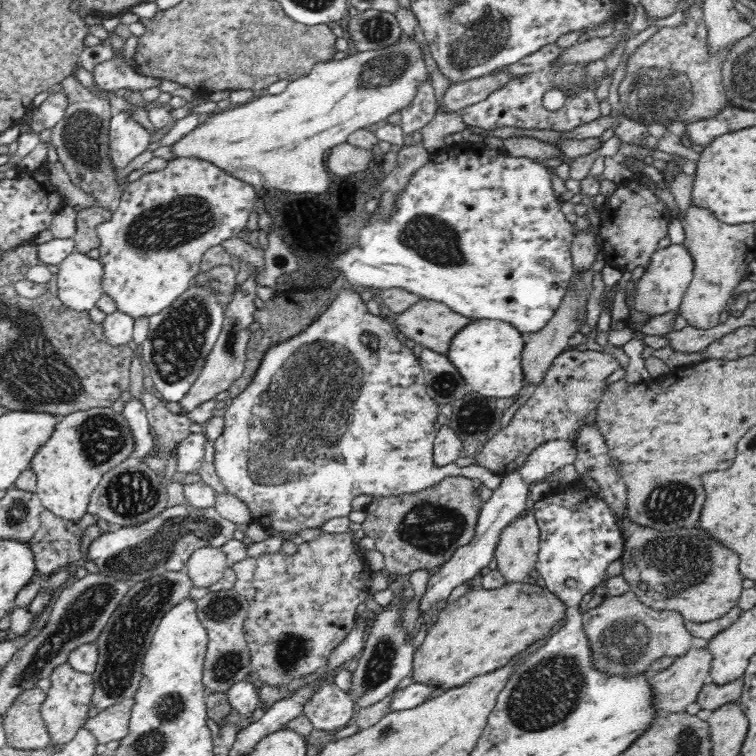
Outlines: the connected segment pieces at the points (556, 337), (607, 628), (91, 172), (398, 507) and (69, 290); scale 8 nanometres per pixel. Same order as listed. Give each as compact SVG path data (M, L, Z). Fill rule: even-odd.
M592 269L582 271L581 273L574 272L572 278L569 280L569 287L556 310L555 315L550 321L541 328L540 331L530 334L530 342L525 344L522 354L522 371L524 371L524 381L528 384L533 383L535 386L540 384L544 378L548 368L552 366L552 362L570 347L570 338L585 324L586 302L590 292L592 292L592 278L594 272Z
M632 591L607 595L598 607L587 609L583 614L583 627L590 641L594 666L606 673L622 675L648 672L652 661L663 656L682 656L692 646L693 638L685 621L678 611L645 606Z
M76 66L70 76L62 80L62 91L68 97L68 108L64 118L51 129L51 144L55 147L58 160L68 173L70 180L86 194L95 198L97 205L115 211L124 194L126 178L118 181L118 172L112 165L108 146L109 123L112 114L107 98L102 98L84 87L76 77Z
M452 475L418 493L374 497L369 505L363 507L365 519L361 522L361 529L376 540L376 550L384 556L384 571L394 576L410 574L416 570L429 571L448 562L457 548L468 544L474 538L479 517L478 506L482 504L477 487L477 481L471 478Z
M74 251L56 267L57 295L76 311L89 311L103 294L103 264Z

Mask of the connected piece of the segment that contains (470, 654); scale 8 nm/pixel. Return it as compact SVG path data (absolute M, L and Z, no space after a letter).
M525 581L504 583L500 588L471 588L459 600L437 611L435 623L428 629L422 644L413 654L414 681L448 690L466 684L471 678L488 674L506 666L523 650L540 638L546 638L552 628L564 618L567 605L550 589Z

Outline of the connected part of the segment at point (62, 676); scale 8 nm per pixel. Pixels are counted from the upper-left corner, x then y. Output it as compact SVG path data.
M67 662L54 668L49 679L52 686L48 689L46 700L42 703L40 712L51 738L52 751L56 751L66 742L70 742L76 736L78 729L83 727L88 718L88 709L92 706L91 696L94 687L90 674L75 671Z

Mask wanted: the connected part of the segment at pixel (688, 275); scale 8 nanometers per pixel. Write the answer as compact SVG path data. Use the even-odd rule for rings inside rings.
M671 244L668 247L656 250L641 278L635 283L630 279L626 285L628 294L635 292L632 310L637 310L640 314L649 314L652 317L677 311L692 280L693 268L692 255L682 245Z

